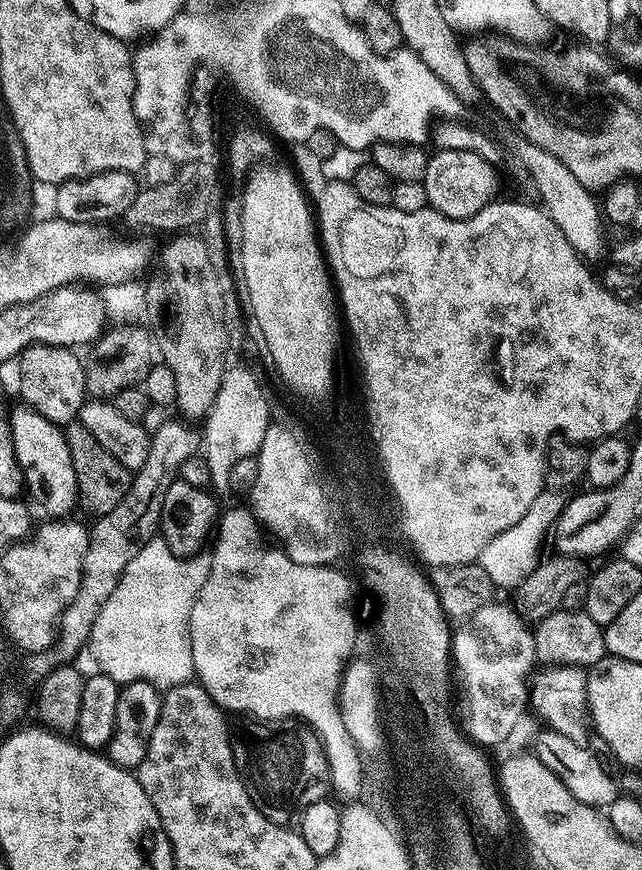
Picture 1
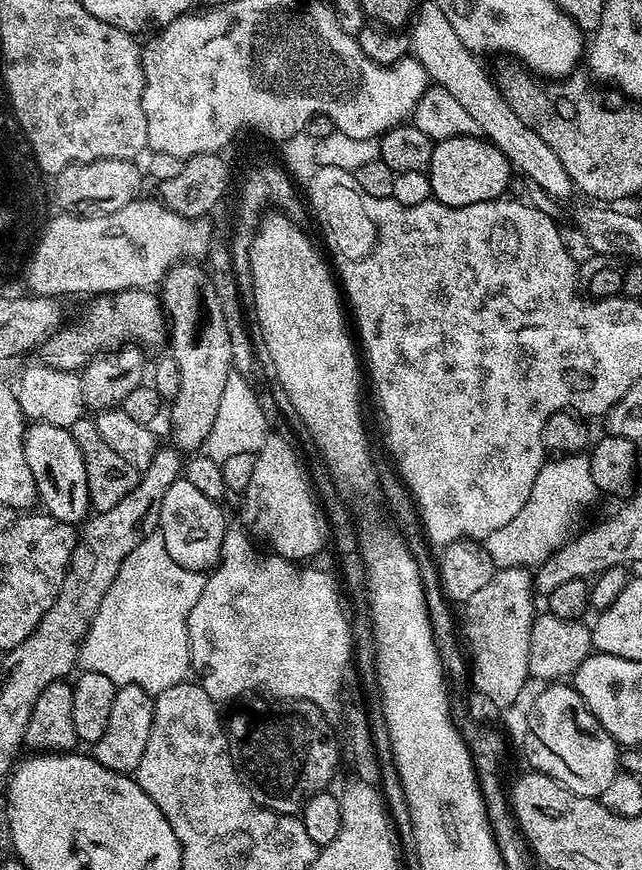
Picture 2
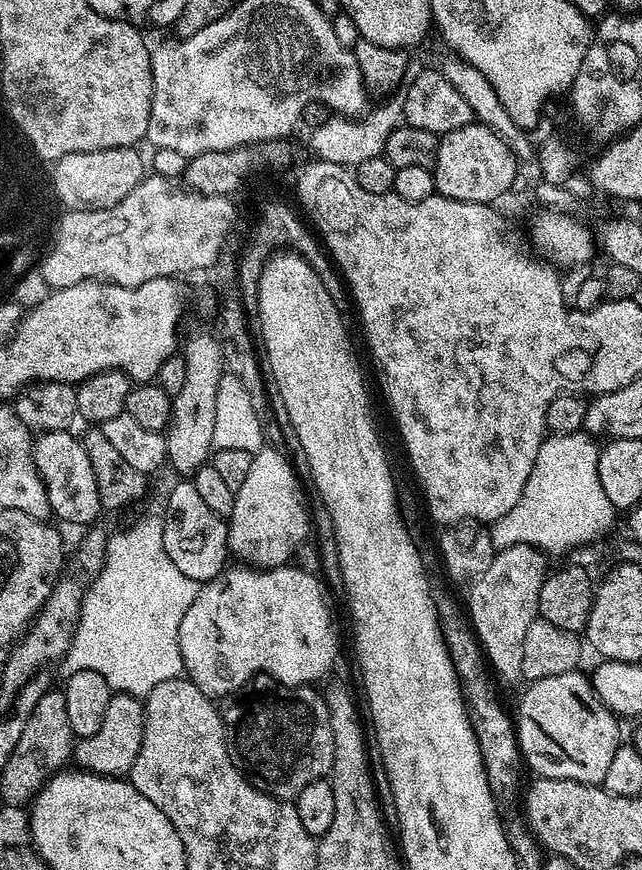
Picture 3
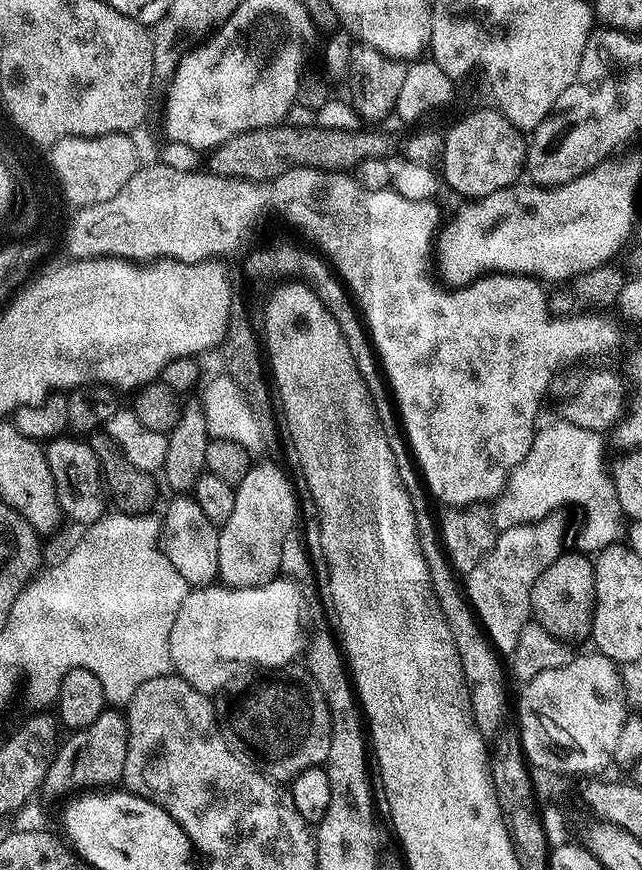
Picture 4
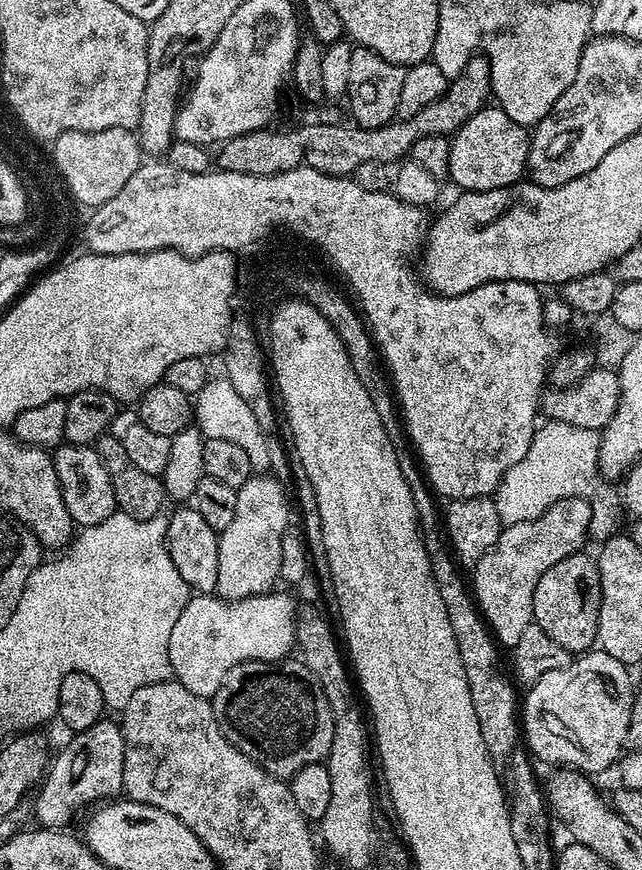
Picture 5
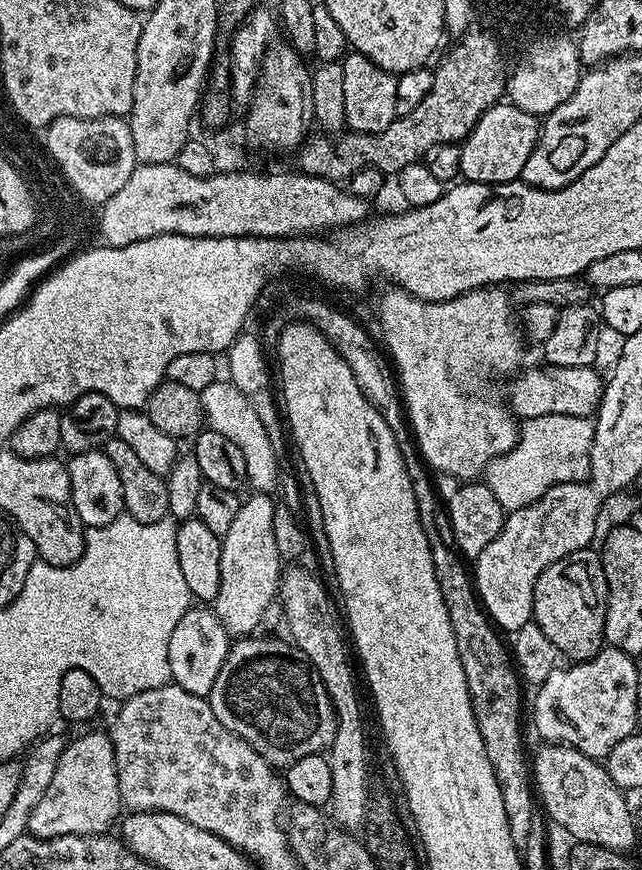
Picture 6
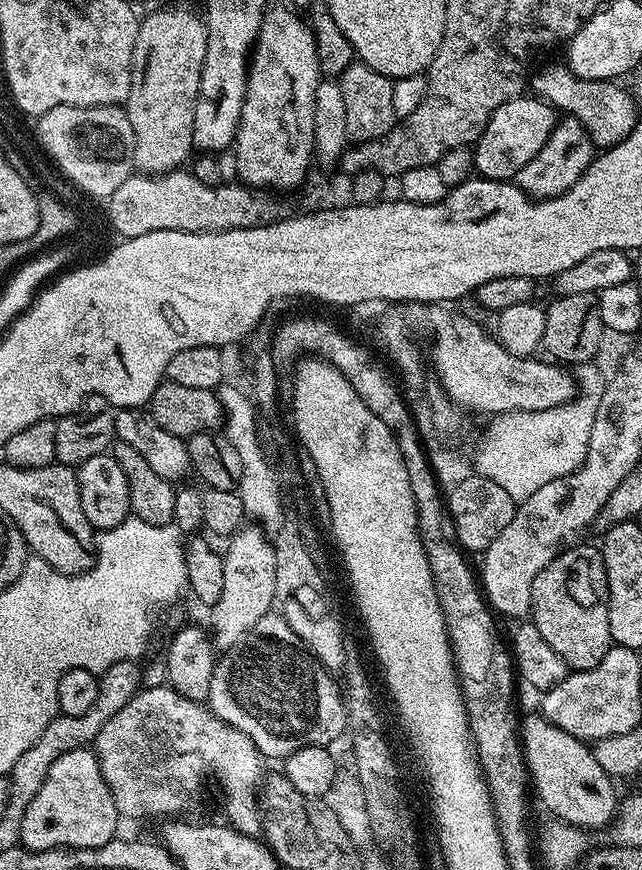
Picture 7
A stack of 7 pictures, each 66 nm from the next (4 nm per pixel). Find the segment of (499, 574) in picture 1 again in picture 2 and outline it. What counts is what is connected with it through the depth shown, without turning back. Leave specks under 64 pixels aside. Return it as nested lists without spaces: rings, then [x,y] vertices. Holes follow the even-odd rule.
[[[557,455],[552,459],[540,467],[538,478],[534,478],[534,487],[530,489],[530,498],[526,498],[526,506],[522,506],[506,526],[498,526],[498,530],[483,541],[497,569],[532,570],[546,562],[546,558],[550,558],[550,554],[554,554],[554,550],[562,547],[573,535],[572,523],[579,518],[580,507],[598,499],[587,455]]]

